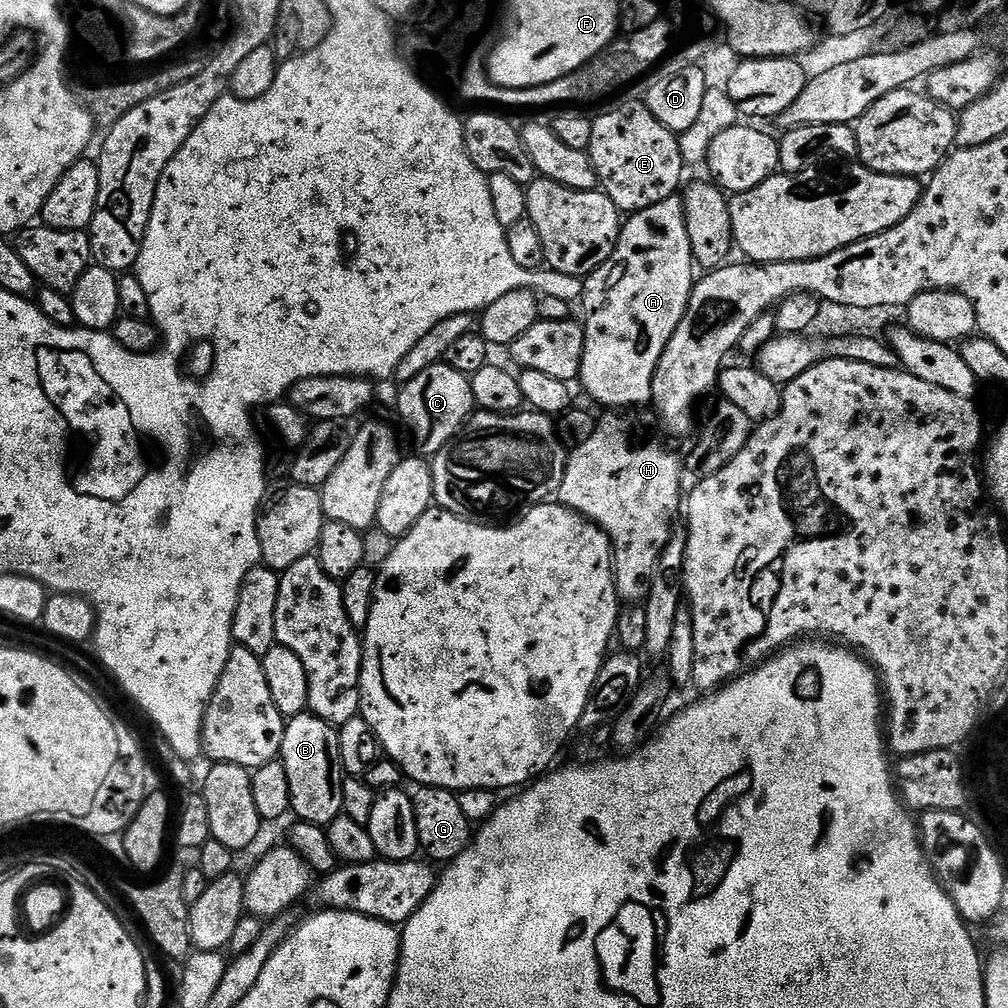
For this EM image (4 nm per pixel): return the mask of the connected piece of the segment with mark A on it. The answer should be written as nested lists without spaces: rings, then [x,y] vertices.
[[[676,198],[633,212],[614,237],[608,257],[584,280],[581,384],[608,410],[628,410],[652,399],[652,375],[692,293],[694,261],[688,251],[684,207]]]

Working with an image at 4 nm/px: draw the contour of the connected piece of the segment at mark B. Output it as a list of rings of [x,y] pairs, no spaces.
[[[301,714],[299,716],[293,716],[291,719],[285,723],[284,733],[282,734],[282,738],[280,739],[280,754],[279,754],[279,762],[282,767],[284,767],[286,774],[286,782],[288,783],[290,796],[289,796],[289,805],[291,815],[295,817],[297,821],[306,823],[306,824],[319,824],[321,826],[327,826],[335,816],[338,815],[338,796],[334,791],[334,780],[332,784],[332,764],[334,768],[334,728],[333,725],[327,724],[324,720],[319,720],[314,715],[311,714]]]

